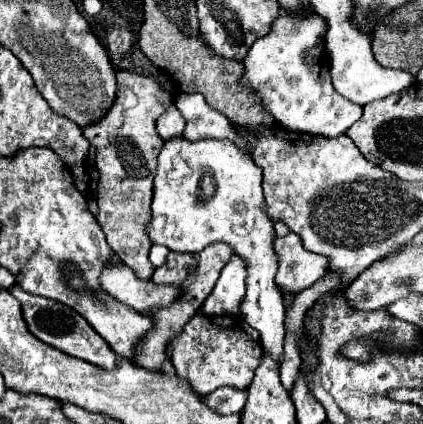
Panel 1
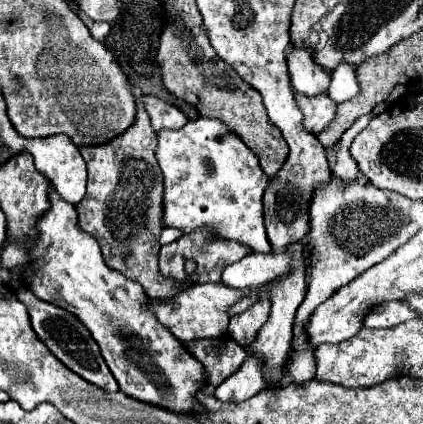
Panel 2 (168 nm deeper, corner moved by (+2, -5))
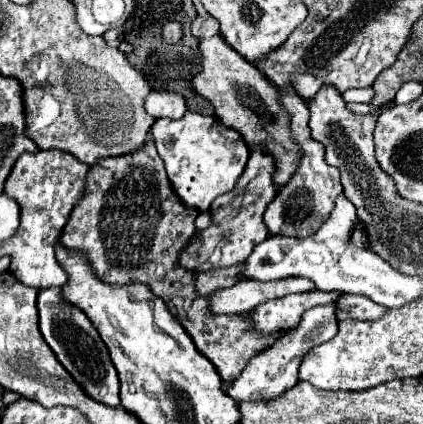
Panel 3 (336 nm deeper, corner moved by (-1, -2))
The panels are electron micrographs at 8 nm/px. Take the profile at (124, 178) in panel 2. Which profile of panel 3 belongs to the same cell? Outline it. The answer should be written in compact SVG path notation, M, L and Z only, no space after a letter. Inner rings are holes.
M147 140L139 150L131 152L131 154L123 154L119 158L101 158L95 166L89 166L83 198L79 198L79 202L75 204L69 224L63 230L61 242L63 242L63 246L73 248L73 250L85 250L91 258L91 264L93 264L97 276L105 282L111 282L111 284L145 282L167 304L169 312L179 320L179 324L185 328L185 332L193 338L197 350L213 362L213 366L217 368L221 378L225 382L233 382L241 374L243 366L247 366L249 358L253 358L253 354L271 346L275 342L275 338L281 336L281 332L273 334L273 336L257 336L251 332L251 326L247 324L245 316L243 318L241 318L241 314L215 316L209 312L207 296L211 292L215 292L217 288L227 288L227 286L233 286L237 280L241 280L239 278L241 264L227 268L225 280L209 280L209 282L195 282L197 274L191 270L185 270L177 264L179 252L183 250L187 240L197 232L193 226L193 220L197 214L199 212L195 212L193 208L185 208L183 202L179 202L179 198L173 192L171 182L165 174L163 160L159 158L159 154L155 150L155 142Z

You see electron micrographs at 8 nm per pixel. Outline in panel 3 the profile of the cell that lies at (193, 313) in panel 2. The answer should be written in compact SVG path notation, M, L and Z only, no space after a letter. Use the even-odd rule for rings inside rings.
M281 278L275 282L239 280L231 288L215 290L215 294L209 294L209 310L213 314L243 314L267 300L307 290L315 290L307 278Z

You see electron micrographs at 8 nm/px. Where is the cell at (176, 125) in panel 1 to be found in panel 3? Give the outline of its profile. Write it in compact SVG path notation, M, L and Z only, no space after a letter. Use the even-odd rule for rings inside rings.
M149 92L149 96L145 98L145 110L153 116L153 118L183 118L187 112L185 100L179 94L173 92Z

